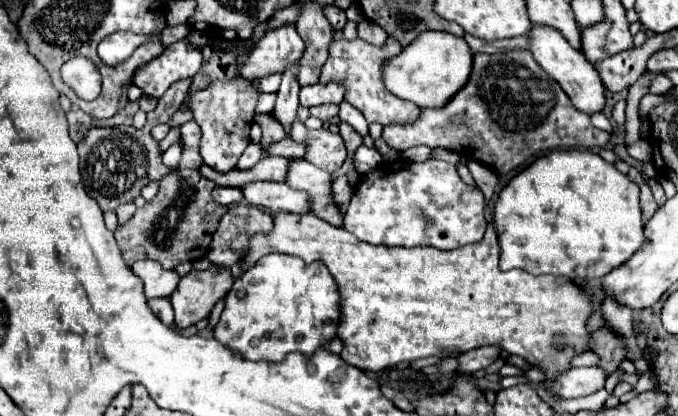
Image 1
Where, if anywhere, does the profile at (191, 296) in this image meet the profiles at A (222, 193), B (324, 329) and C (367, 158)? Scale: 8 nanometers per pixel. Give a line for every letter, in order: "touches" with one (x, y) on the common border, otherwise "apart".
A: apart
B: touches (228, 290)
C: apart

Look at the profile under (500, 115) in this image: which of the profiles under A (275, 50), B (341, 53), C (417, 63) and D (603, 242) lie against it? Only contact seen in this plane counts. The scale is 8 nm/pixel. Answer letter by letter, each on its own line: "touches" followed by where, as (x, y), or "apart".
A: apart
B: touches (406, 123)
C: touches (457, 92)
D: touches (565, 149)

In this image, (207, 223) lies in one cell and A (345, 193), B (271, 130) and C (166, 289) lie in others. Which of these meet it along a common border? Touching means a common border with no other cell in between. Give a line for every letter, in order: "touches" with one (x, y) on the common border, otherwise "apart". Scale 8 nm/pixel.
A: apart
B: apart
C: touches (157, 264)

